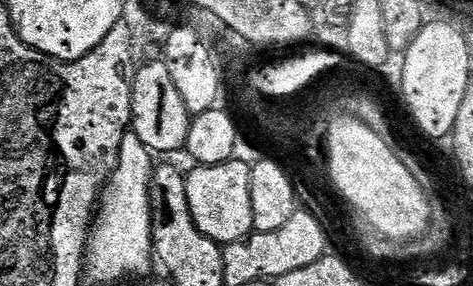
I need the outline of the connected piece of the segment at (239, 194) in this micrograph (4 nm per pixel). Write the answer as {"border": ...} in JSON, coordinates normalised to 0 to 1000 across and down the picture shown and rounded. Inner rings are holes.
{"border":[[[488,556],[463,577],[419,577],[393,605],[397,724],[406,724],[406,766],[414,766],[414,794],[423,794],[423,808],[431,808],[440,836],[471,864],[537,811],[529,664],[531,580],[503,559]]]}

